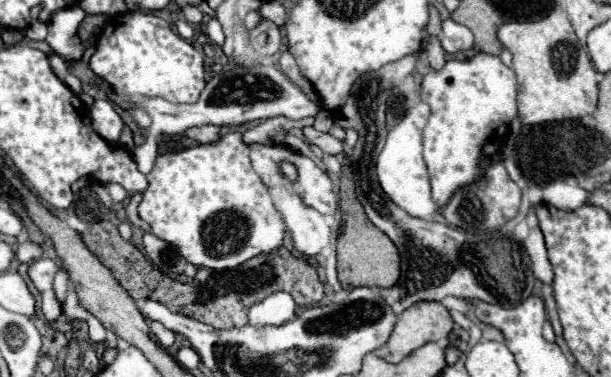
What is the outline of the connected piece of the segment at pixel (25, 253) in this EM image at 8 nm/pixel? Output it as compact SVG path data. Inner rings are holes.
M24 242L24 244L20 244L18 250L16 250L16 260L18 260L18 262L24 262L24 264L30 264L30 262L38 260L42 254L44 254L44 250L42 250L40 244Z

